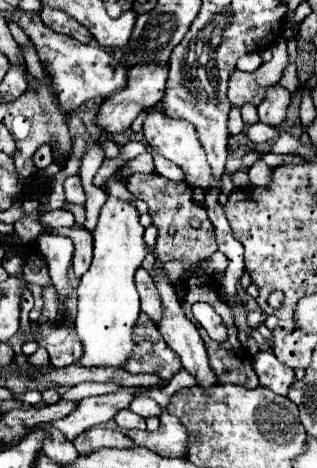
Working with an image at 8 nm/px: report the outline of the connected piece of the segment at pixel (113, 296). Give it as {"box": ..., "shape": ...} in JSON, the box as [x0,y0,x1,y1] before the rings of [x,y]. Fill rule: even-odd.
{"box":[75,177,147,367],"shape":[[[109,177],[105,187],[109,197],[101,209],[99,223],[93,231],[95,239],[93,263],[89,271],[81,277],[81,283],[77,287],[79,311],[75,317],[75,329],[83,345],[83,355],[77,361],[77,365],[81,367],[91,365],[123,367],[129,361],[133,349],[137,347],[133,331],[141,309],[133,277],[147,255],[143,227],[139,225],[137,209],[131,205],[133,195],[127,191],[125,181],[113,181],[113,177]]]}

